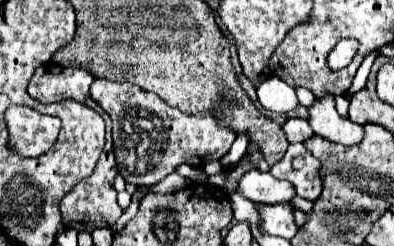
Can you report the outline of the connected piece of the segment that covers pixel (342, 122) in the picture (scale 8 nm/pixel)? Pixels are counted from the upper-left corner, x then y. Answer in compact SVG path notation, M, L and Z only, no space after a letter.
M330 94L324 98L316 98L314 104L308 108L308 112L310 112L308 122L318 136L330 142L338 142L342 146L354 146L362 142L364 128L340 116L334 108L334 98Z

